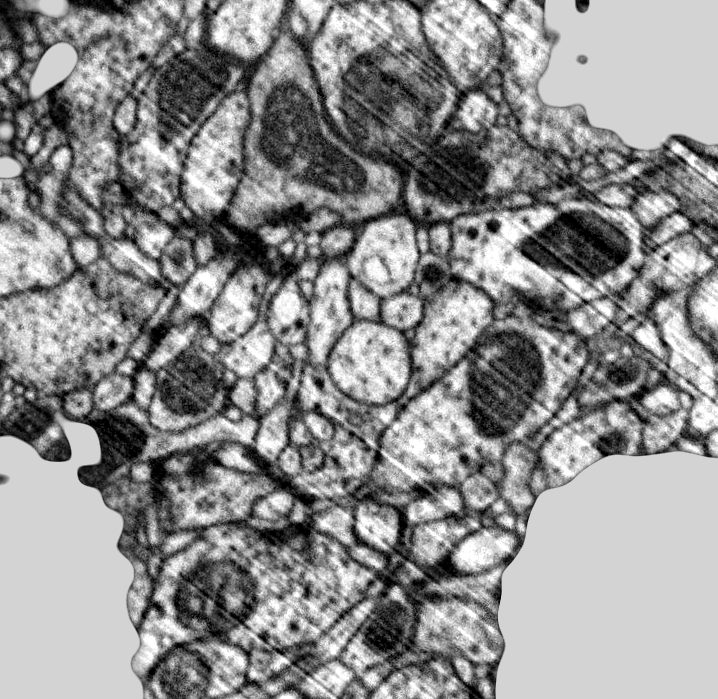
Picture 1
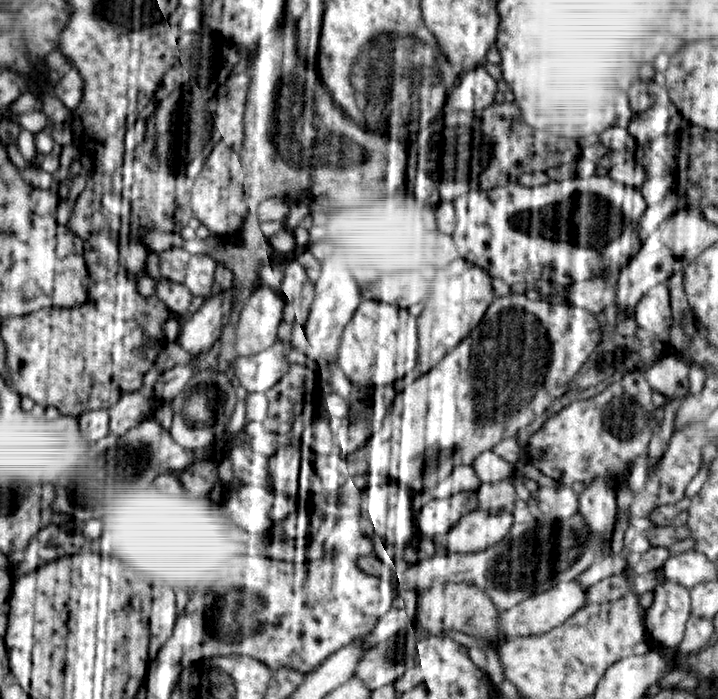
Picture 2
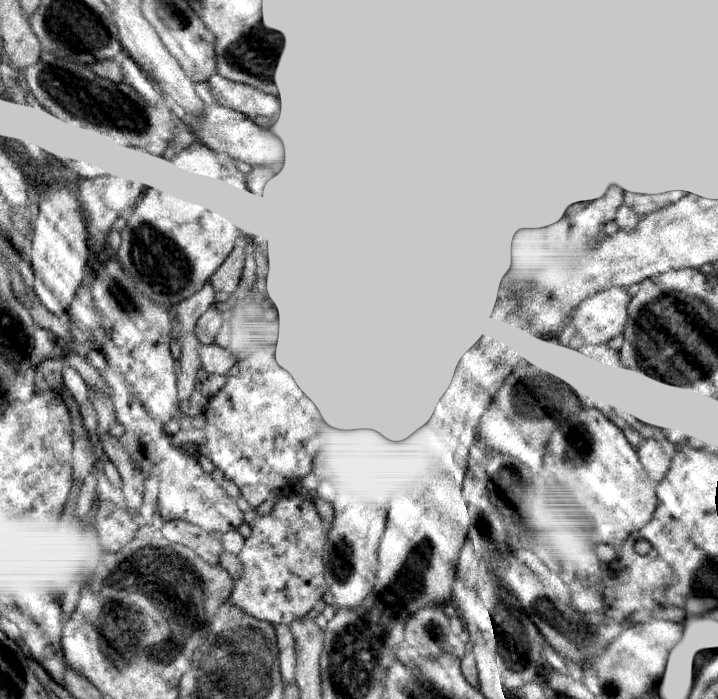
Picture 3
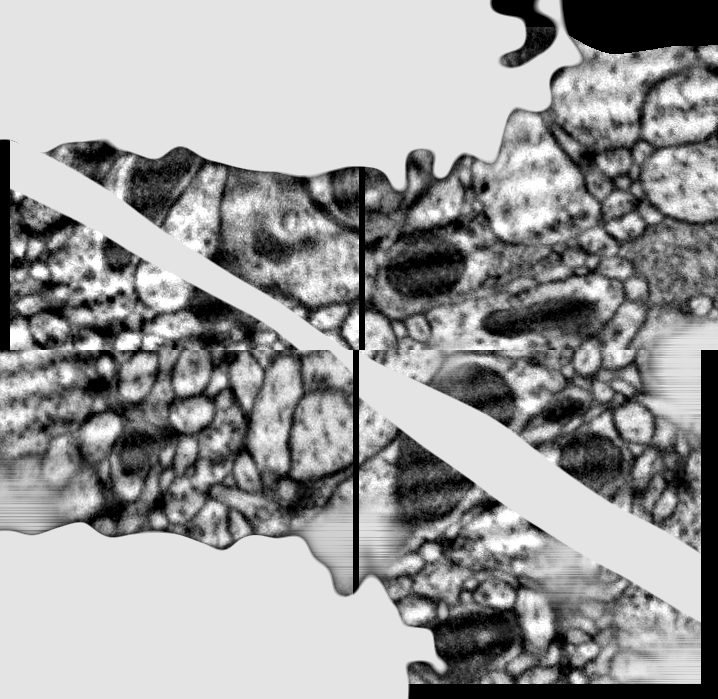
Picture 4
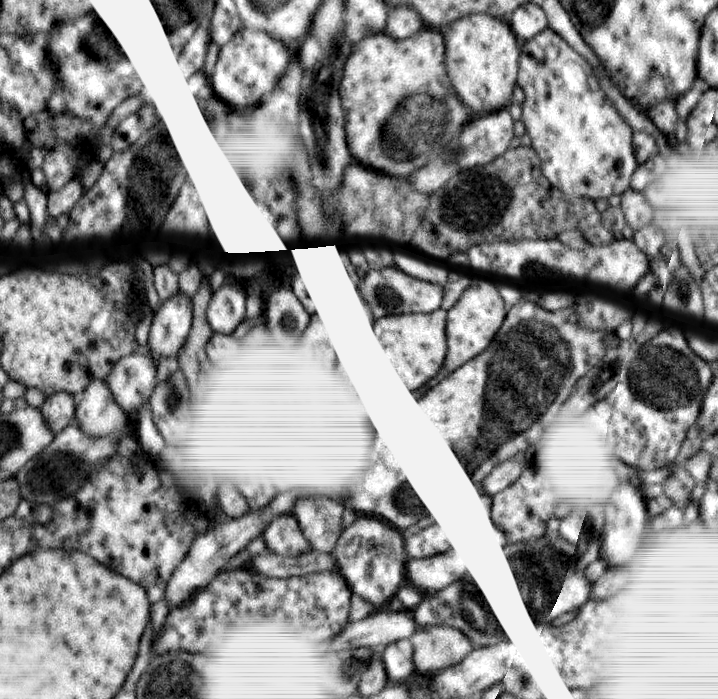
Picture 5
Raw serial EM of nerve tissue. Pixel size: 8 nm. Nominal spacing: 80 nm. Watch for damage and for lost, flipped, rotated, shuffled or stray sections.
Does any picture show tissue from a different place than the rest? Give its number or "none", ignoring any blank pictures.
3

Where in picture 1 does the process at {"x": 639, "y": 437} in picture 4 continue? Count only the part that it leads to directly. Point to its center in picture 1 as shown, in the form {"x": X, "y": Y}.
{"x": 662, "y": 400}

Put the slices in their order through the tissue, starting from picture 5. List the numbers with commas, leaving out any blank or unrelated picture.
5, 4, 2, 1

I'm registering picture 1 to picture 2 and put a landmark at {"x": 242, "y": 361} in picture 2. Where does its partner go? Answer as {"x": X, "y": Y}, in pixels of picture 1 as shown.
{"x": 224, "y": 346}

